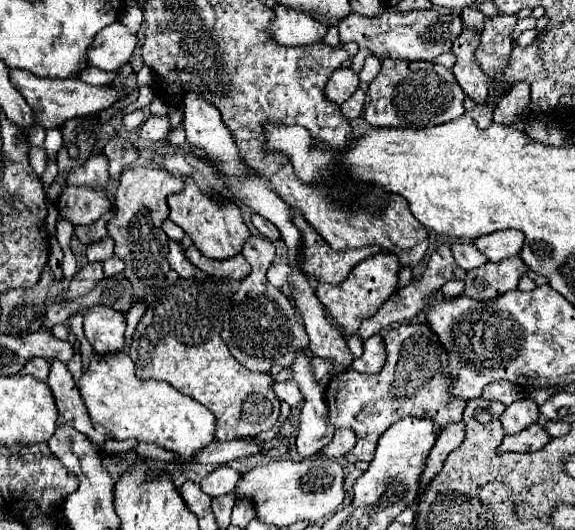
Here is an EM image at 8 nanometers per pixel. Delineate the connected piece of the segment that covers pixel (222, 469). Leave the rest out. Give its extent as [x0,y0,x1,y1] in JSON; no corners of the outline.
[199,465,240,497]

